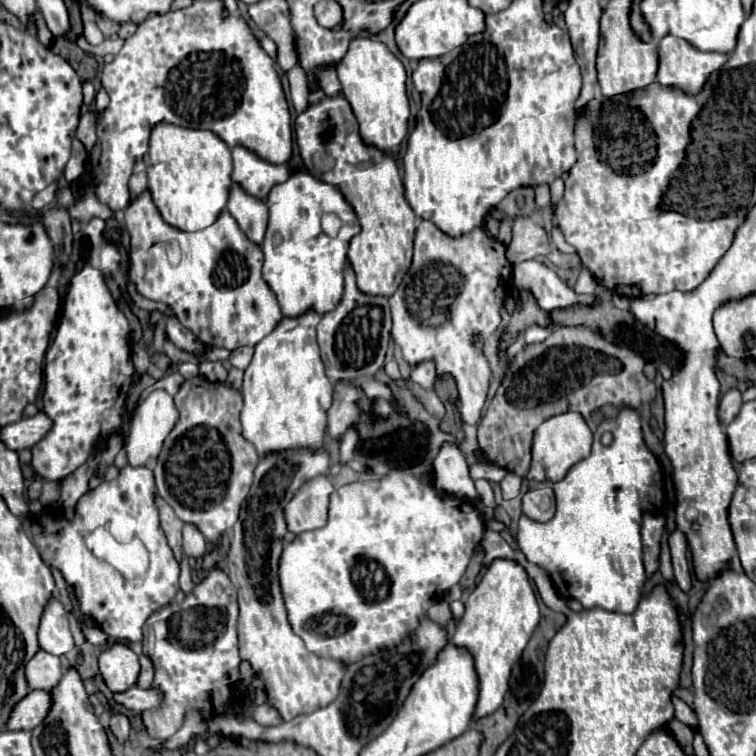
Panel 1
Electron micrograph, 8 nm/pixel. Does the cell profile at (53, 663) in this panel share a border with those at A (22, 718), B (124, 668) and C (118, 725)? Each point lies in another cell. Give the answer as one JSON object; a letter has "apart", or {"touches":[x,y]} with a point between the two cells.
{"A":{"touches":[41,690]},"B":"apart","C":"apart"}

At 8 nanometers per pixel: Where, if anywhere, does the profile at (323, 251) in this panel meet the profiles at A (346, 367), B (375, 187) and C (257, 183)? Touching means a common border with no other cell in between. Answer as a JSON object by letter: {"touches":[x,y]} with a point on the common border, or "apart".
{"A":{"touches":[342,294]},"B":{"touches":[346,201]},"C":{"touches":[278,184]}}

